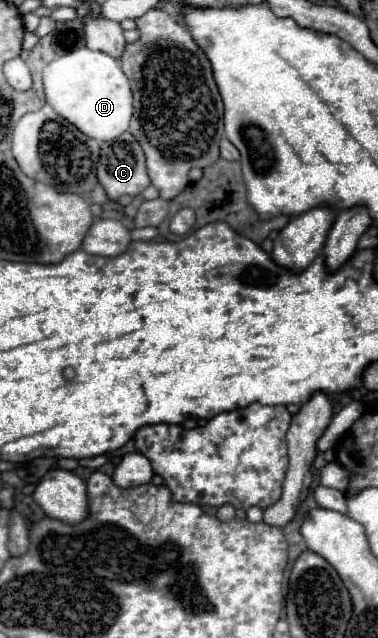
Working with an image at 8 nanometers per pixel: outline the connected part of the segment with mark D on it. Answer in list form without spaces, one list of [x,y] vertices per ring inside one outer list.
[[[88,48],[72,50],[52,60],[44,68],[42,80],[46,102],[88,138],[106,142],[128,130],[132,118],[132,90],[116,58]]]

